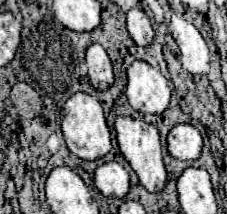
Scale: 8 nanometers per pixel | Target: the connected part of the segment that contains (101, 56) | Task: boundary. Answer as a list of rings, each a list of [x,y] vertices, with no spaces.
[[[94,43],[86,49],[86,65],[88,65],[88,81],[94,89],[104,91],[114,83],[110,57],[100,43]]]

